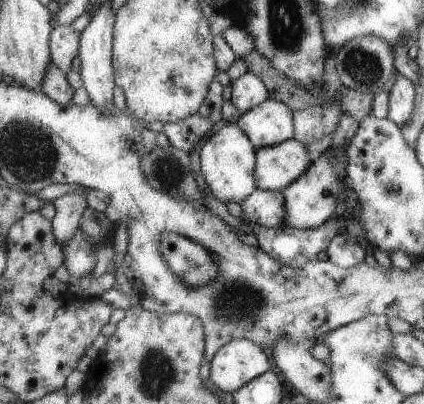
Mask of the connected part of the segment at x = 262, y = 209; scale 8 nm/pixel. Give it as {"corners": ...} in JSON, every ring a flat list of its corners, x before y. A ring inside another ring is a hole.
{"corners":[[258,188,240,205,243,210,243,219,248,224,257,224,264,228,285,225,285,196,280,191]]}

